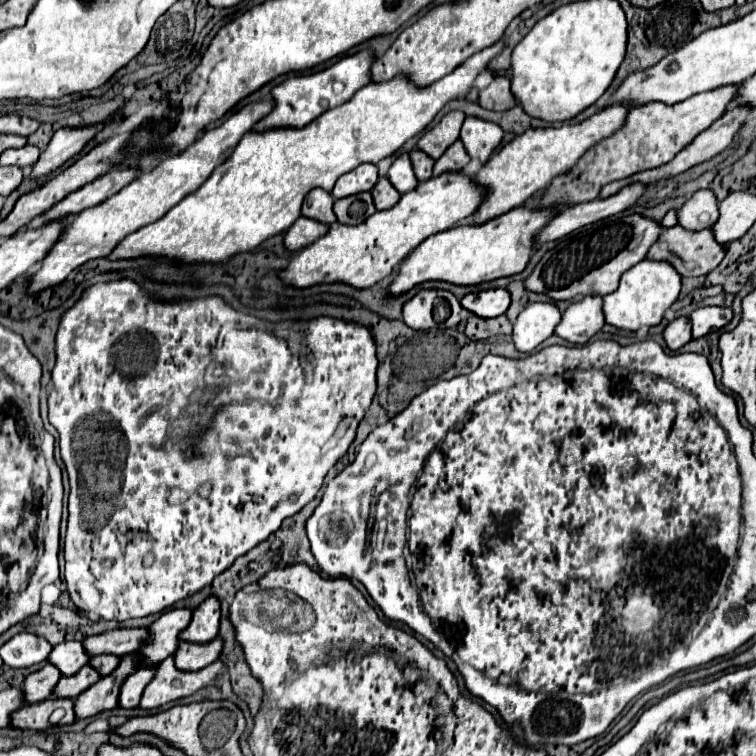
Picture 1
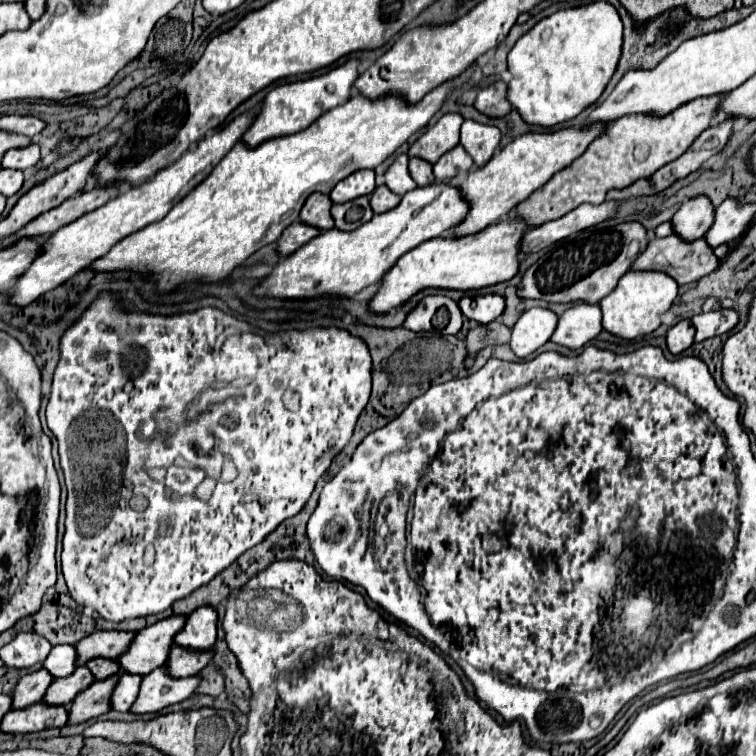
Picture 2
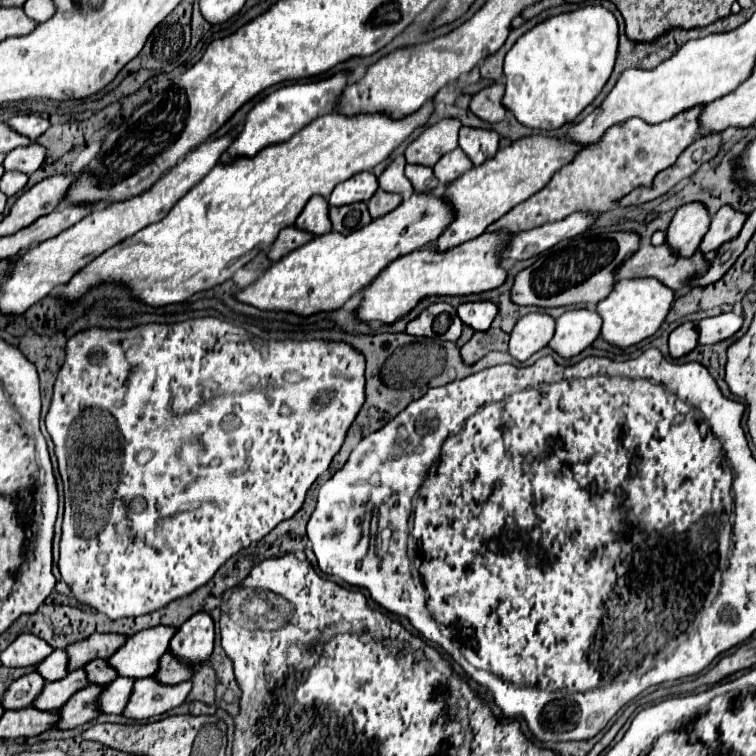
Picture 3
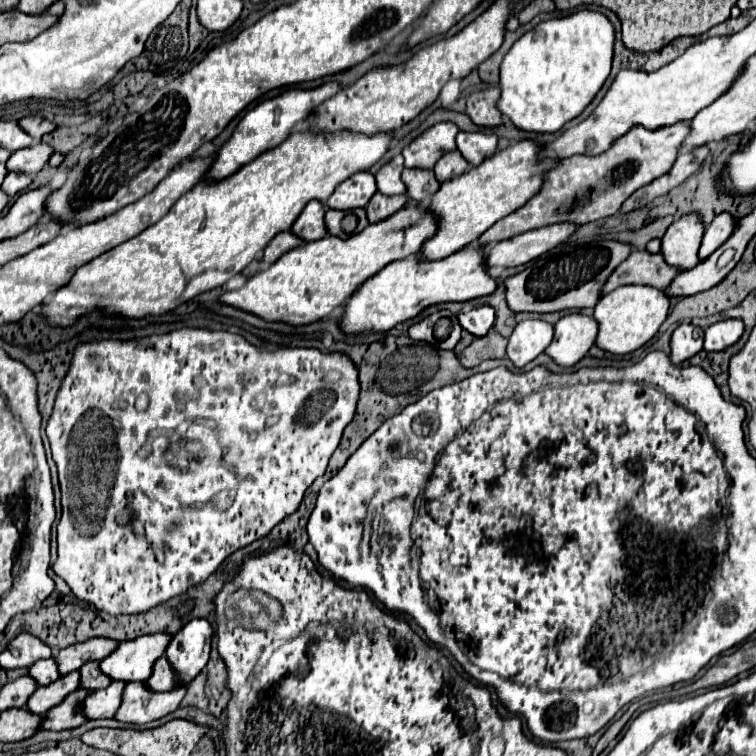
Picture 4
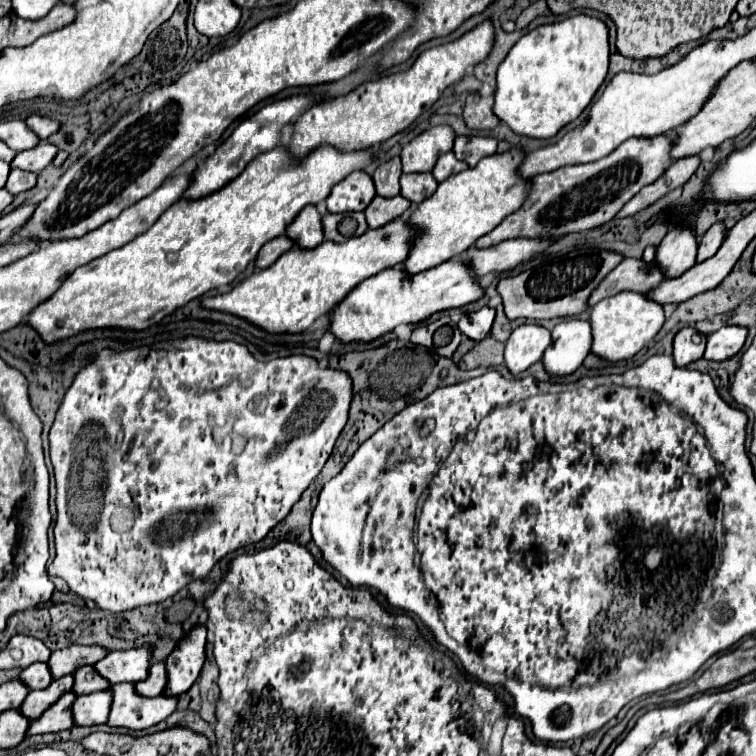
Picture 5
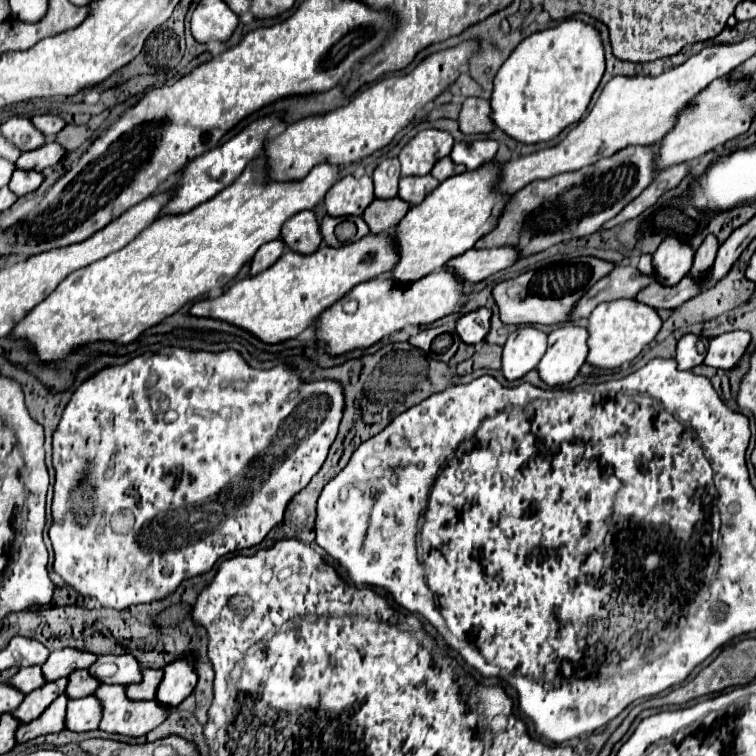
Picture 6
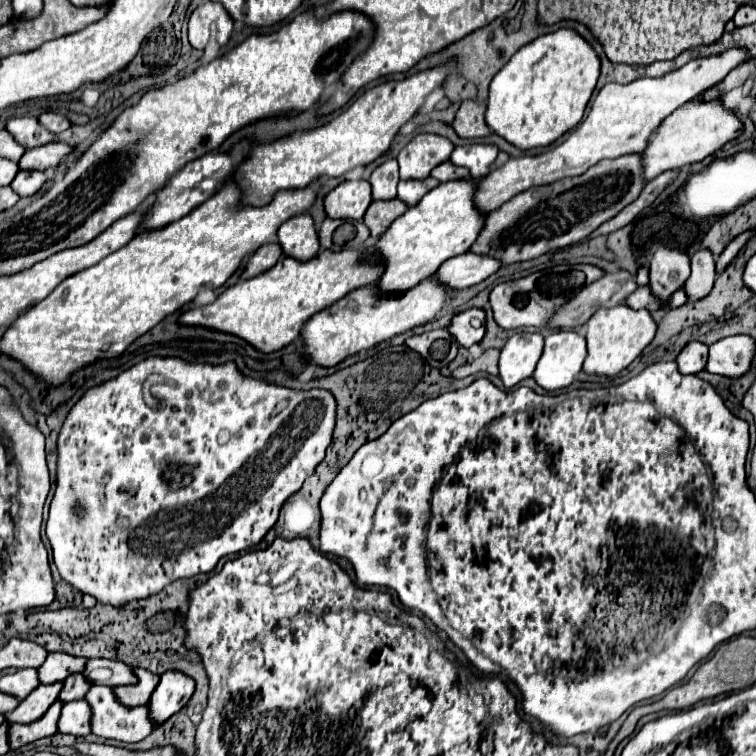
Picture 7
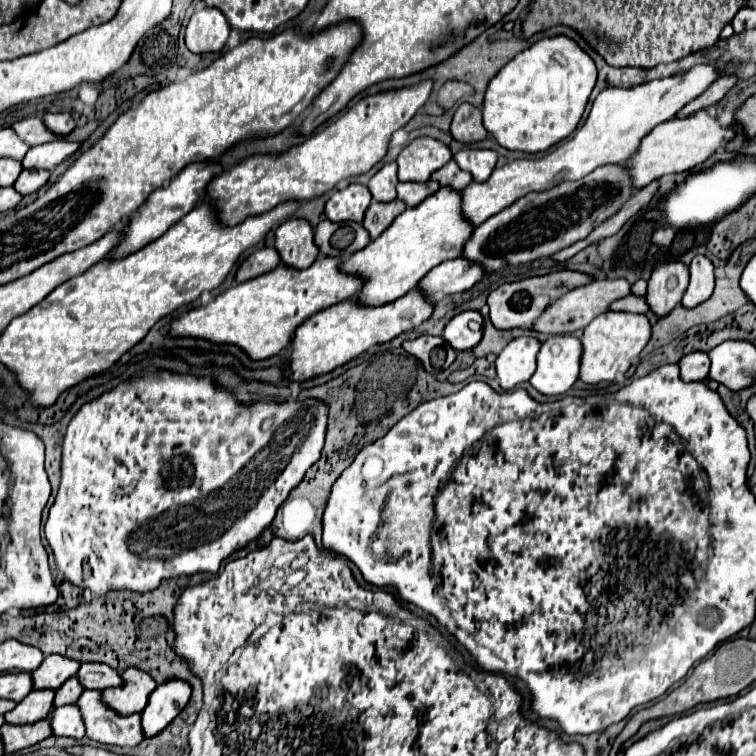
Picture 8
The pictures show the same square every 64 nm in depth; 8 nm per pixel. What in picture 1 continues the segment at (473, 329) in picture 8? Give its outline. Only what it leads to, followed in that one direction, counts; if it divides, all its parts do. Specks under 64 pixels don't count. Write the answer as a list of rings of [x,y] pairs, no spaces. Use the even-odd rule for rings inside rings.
[[[506,288],[470,292],[462,298],[462,306],[476,316],[484,316],[484,318],[500,316],[510,306],[510,292]]]

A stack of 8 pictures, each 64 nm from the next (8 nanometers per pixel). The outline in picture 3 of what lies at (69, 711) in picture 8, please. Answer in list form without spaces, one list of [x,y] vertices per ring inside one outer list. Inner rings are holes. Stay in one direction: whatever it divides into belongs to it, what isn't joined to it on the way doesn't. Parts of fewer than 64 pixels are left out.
[[[118,676],[112,684],[106,686],[104,696],[100,696],[100,710],[106,714],[122,714],[130,696],[132,696],[134,678]]]

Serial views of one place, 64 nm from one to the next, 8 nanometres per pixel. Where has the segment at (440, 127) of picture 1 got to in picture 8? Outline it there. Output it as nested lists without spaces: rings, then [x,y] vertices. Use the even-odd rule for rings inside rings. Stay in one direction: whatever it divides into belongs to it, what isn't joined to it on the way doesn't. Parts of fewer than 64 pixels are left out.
[[[414,138],[398,156],[400,182],[426,182],[430,174],[450,162],[452,152],[436,138]]]

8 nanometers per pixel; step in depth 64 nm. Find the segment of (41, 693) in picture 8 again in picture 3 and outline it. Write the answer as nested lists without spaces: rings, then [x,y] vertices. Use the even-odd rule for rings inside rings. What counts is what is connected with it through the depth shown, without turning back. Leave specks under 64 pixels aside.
[[[74,670],[70,672],[66,678],[56,680],[56,682],[48,682],[44,686],[44,692],[36,698],[36,708],[40,710],[60,710],[78,690],[82,690],[84,686],[88,686],[88,676],[86,672]]]

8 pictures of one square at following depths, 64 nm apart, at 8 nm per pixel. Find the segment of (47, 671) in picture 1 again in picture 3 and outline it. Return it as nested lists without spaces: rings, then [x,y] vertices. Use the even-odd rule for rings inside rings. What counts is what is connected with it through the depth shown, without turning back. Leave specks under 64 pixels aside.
[[[38,672],[26,674],[26,676],[22,676],[10,684],[8,694],[4,694],[4,698],[2,698],[2,704],[6,710],[28,708],[40,696],[44,686],[46,686],[46,680]]]

